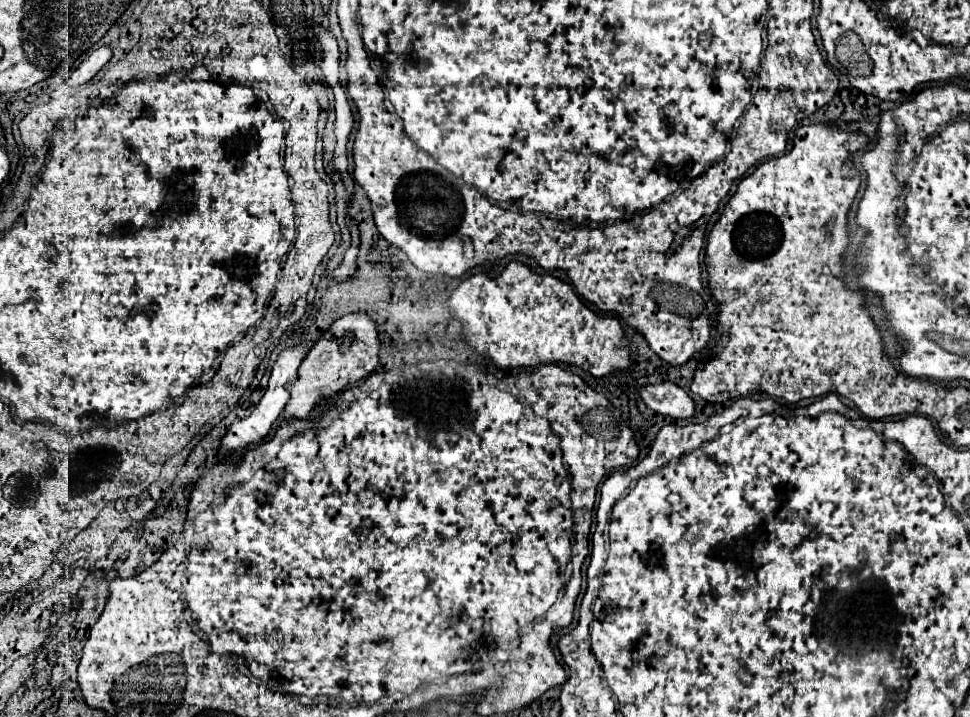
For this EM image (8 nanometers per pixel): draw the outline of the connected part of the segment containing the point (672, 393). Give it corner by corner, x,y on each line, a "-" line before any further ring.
673,382
647,384
639,390
639,396
653,412
671,418
691,418
695,414
693,400
687,396
683,388
679,388

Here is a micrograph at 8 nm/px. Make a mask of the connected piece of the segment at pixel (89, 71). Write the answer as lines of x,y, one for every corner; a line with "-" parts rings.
103,46
95,52
89,54
89,58
85,62
81,62
79,68
73,70
73,74
69,76
67,84
69,86
81,86
81,84
87,84
107,62
111,60
111,48
109,46

